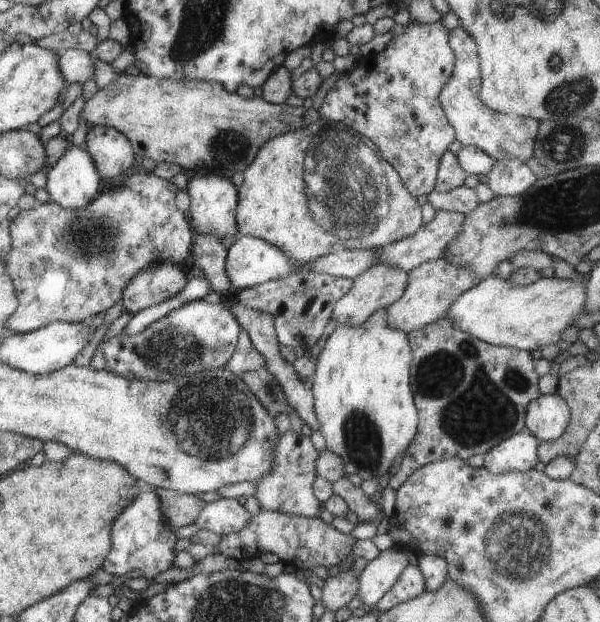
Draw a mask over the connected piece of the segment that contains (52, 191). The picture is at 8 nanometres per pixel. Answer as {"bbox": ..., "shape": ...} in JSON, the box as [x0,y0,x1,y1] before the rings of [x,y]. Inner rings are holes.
{"bbox":[45,145,98,209],"shape":[[[70,145],[45,174],[49,200],[65,209],[85,207],[98,196],[97,168],[88,151]]]}

